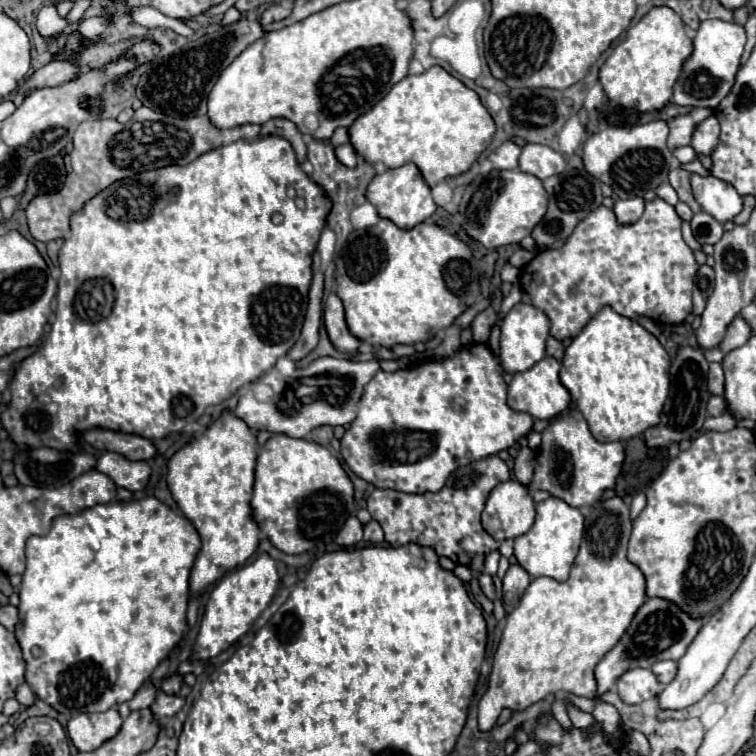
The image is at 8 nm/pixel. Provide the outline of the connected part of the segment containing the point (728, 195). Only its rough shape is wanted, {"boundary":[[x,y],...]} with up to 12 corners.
{"boundary":[[691,174],[699,206],[719,222],[743,208],[739,192],[713,174]]}

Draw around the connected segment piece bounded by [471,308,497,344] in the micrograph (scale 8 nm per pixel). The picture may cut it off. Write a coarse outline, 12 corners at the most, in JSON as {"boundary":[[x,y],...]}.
{"boundary":[[493,308],[475,316],[471,324],[475,342],[487,344],[495,320]]}

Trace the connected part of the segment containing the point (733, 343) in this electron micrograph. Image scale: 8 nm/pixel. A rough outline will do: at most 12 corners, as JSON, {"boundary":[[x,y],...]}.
{"boundary":[[733,318],[719,344],[723,354],[749,340],[749,324]]}

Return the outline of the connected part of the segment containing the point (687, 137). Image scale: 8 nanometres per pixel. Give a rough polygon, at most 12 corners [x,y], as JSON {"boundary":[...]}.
{"boundary":[[697,108],[671,118],[669,150],[691,144],[701,122]]}

